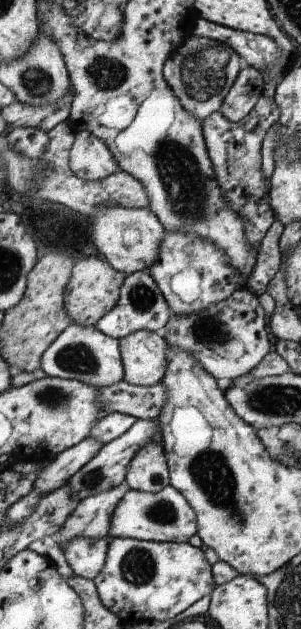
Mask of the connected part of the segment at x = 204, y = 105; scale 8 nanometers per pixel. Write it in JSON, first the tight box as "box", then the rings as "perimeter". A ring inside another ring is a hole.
{"box":[165,37,245,121],"perimeter":[[[190,37],[165,65],[165,78],[183,108],[198,121],[206,120],[212,112],[221,111],[228,94],[235,86],[245,63],[238,52],[222,42],[203,37]]]}

